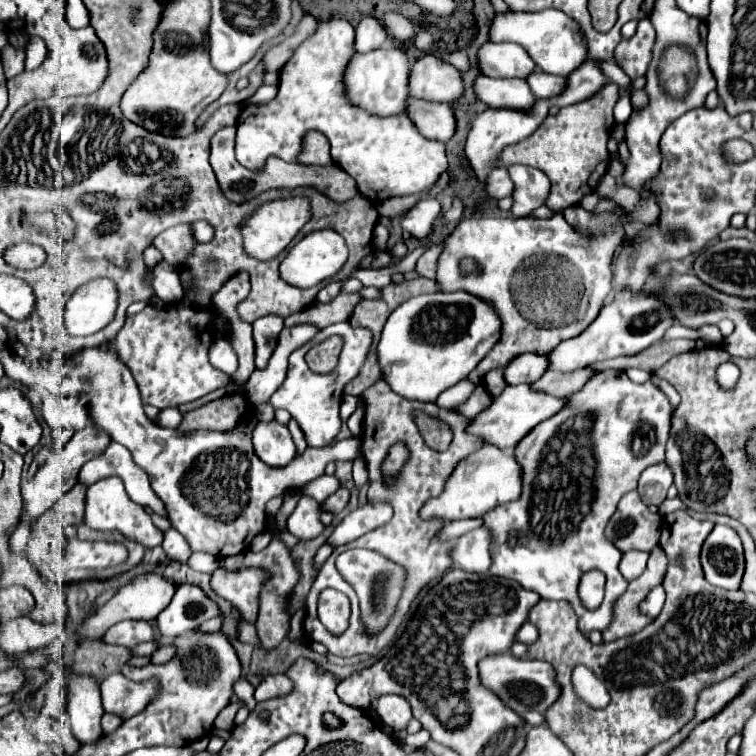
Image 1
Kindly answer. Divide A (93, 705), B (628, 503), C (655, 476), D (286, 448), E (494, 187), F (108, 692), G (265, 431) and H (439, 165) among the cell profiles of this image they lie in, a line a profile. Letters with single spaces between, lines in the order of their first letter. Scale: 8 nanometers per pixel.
A
B
C
D G
E
F
H

